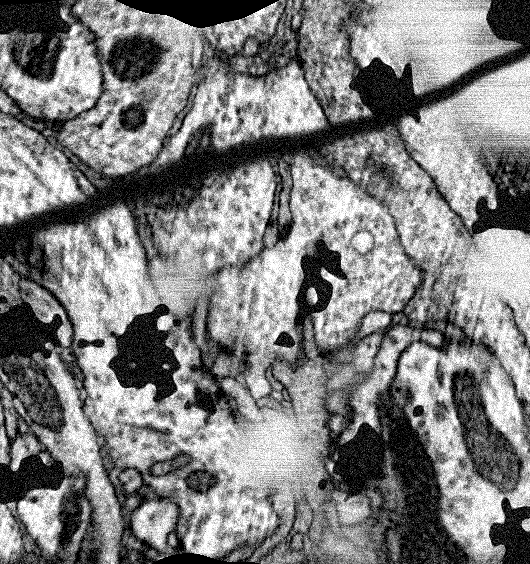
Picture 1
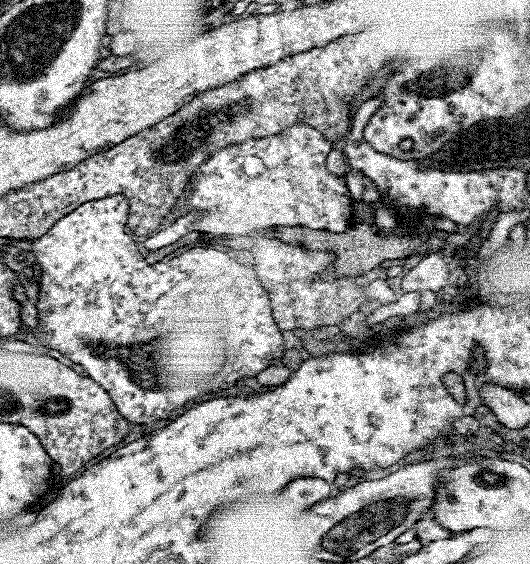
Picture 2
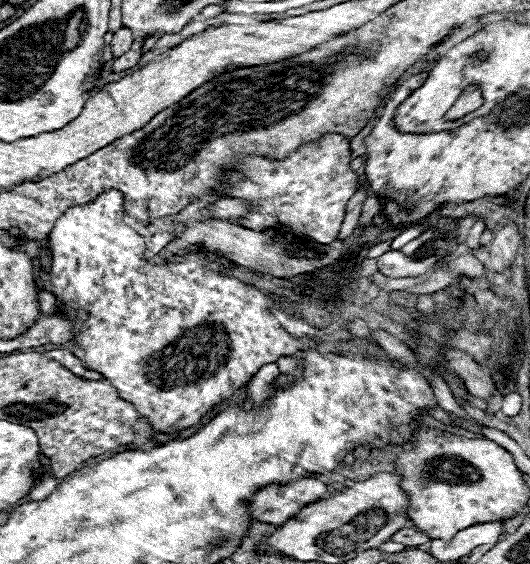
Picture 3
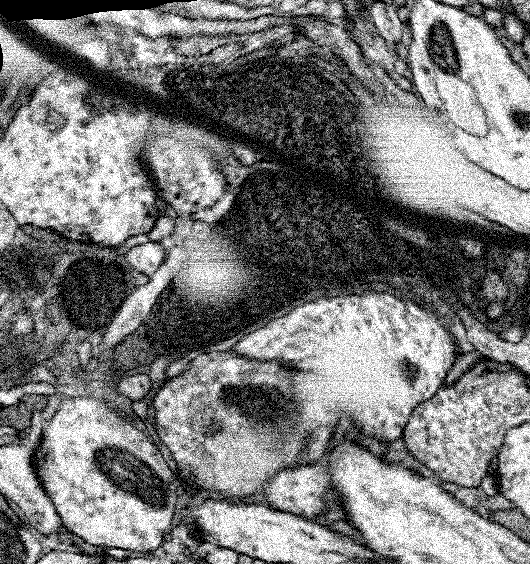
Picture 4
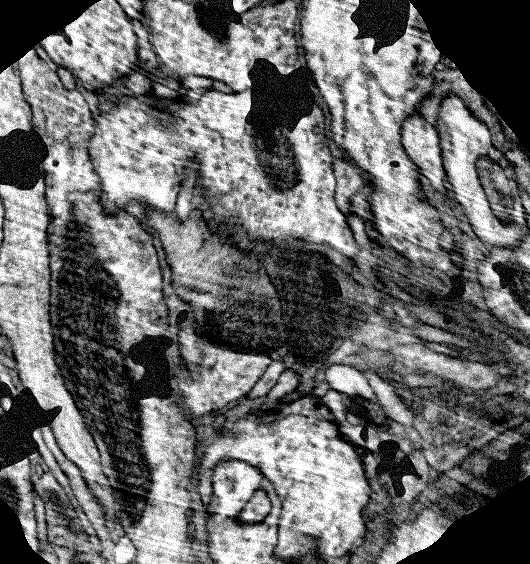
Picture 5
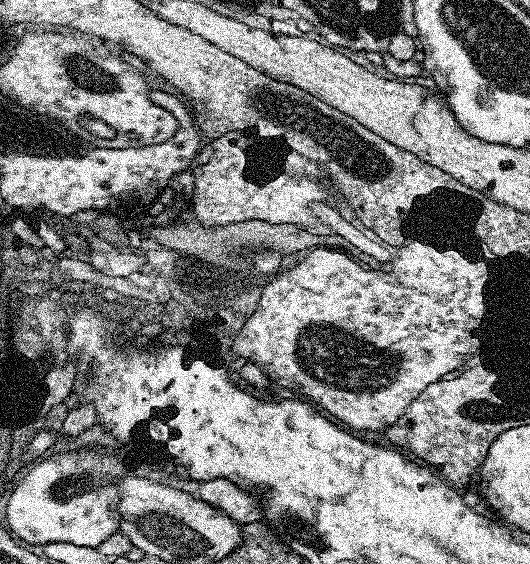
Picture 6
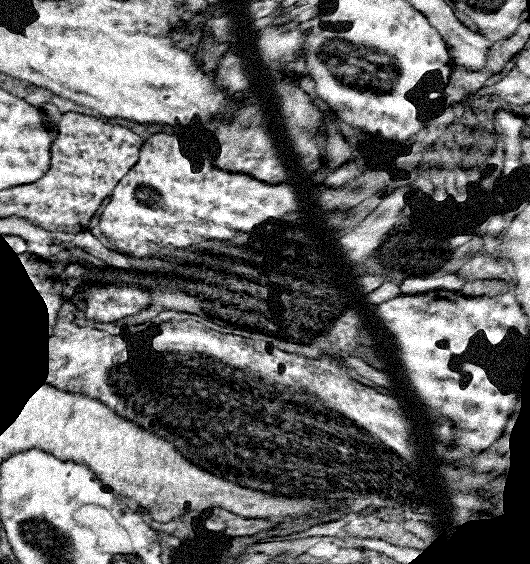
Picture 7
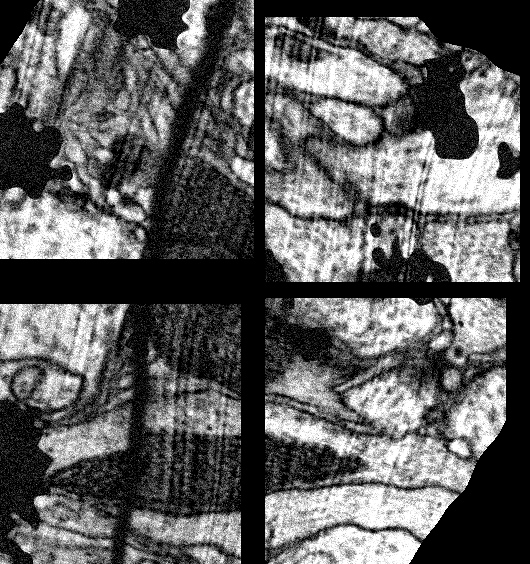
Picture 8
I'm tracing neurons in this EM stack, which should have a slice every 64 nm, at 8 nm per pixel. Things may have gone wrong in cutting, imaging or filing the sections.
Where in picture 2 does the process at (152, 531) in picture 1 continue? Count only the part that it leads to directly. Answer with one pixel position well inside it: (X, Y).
(512, 411)

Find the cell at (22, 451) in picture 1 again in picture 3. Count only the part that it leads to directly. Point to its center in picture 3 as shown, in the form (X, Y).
(411, 537)

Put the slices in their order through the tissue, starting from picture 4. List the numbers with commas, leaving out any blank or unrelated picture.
4, 7, 8, 5, 3, 6, 2, 1

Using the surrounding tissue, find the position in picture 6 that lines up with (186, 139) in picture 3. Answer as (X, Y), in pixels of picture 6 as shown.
(340, 148)

